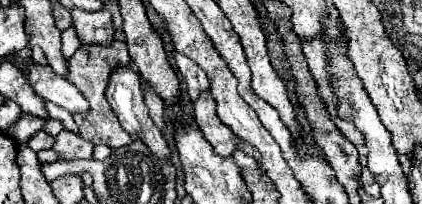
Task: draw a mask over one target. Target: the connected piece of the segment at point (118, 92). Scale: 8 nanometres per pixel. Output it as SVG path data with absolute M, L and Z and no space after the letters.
M118 66L112 70L110 80L108 80L108 88L106 88L106 100L110 102L114 114L118 116L122 128L128 134L134 134L134 138L140 138L160 160L168 160L170 158L170 150L166 146L166 140L162 138L158 126L152 122L152 118L148 116L148 108L142 100L142 90L140 90L140 76L130 68L130 66Z

